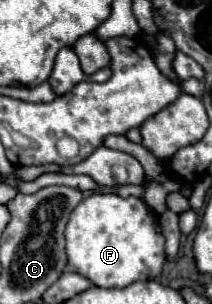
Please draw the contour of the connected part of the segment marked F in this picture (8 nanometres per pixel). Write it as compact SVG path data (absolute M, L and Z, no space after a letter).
M91 194L87 196L69 216L67 228L65 228L65 240L67 240L67 258L69 264L89 278L95 286L101 288L125 288L139 280L153 280L161 274L161 268L167 260L165 254L165 236L161 230L161 224L155 220L153 214L149 214L149 208L139 198L123 198L119 194Z

